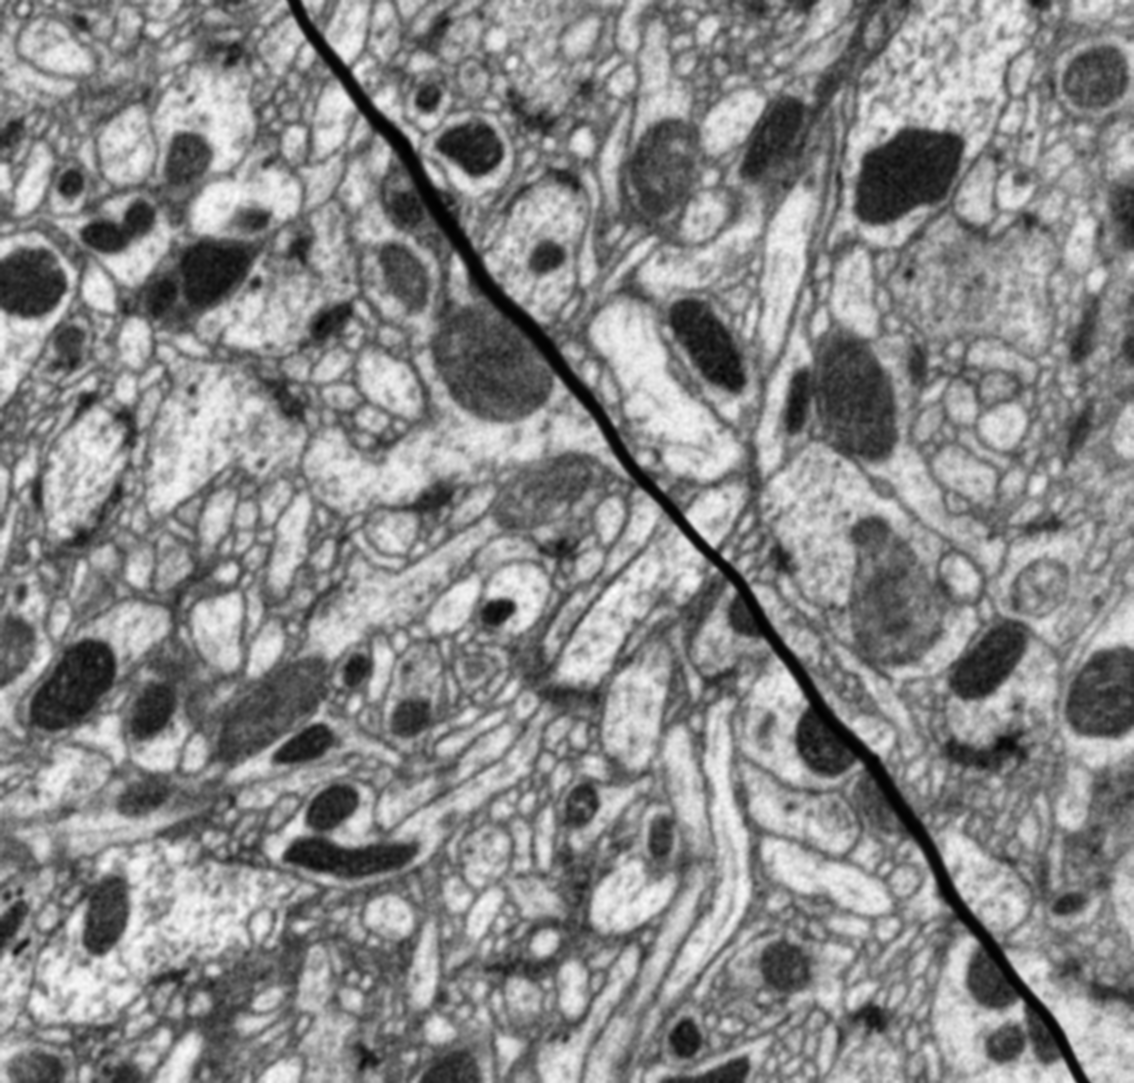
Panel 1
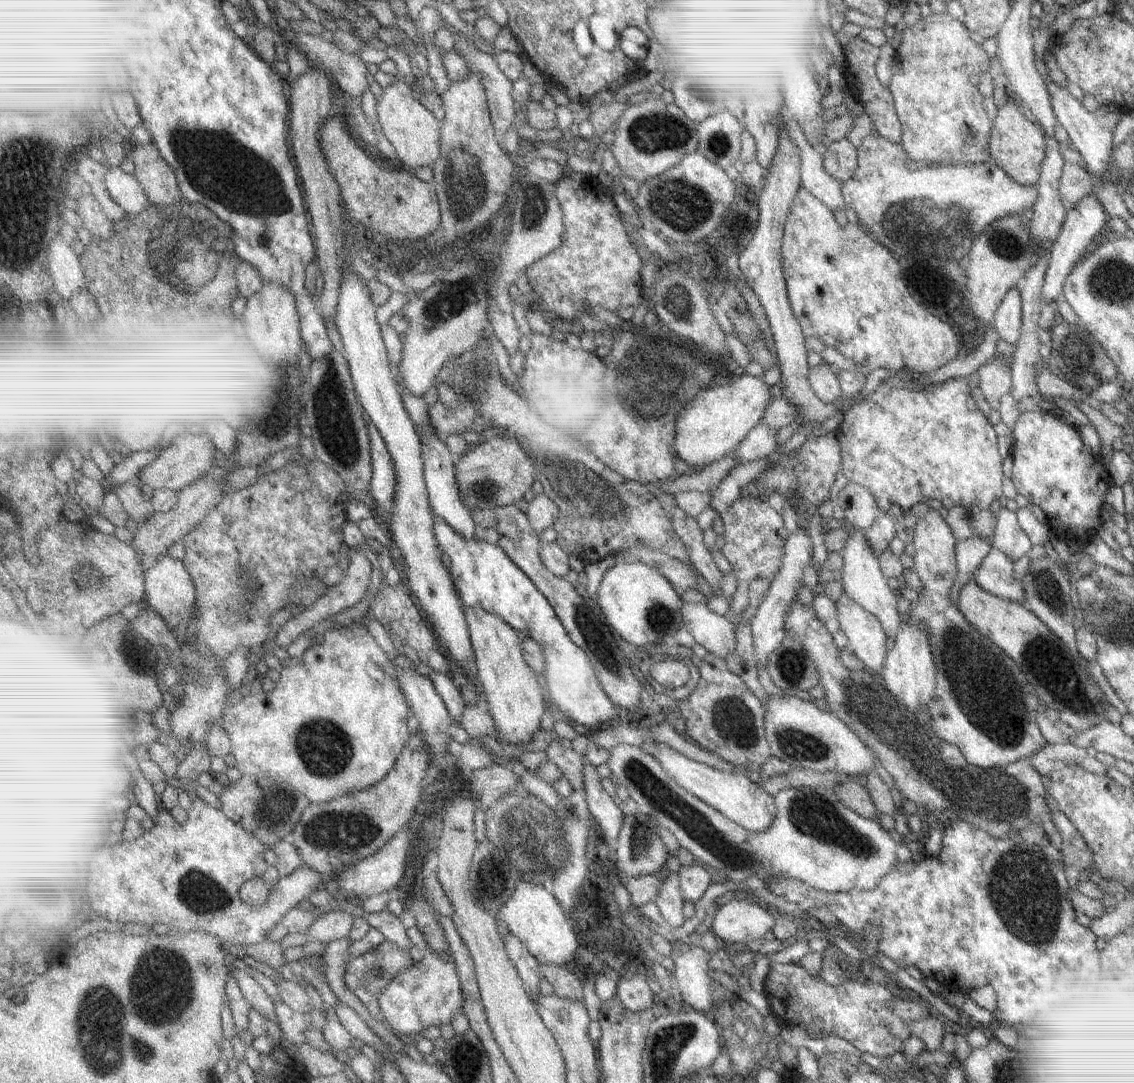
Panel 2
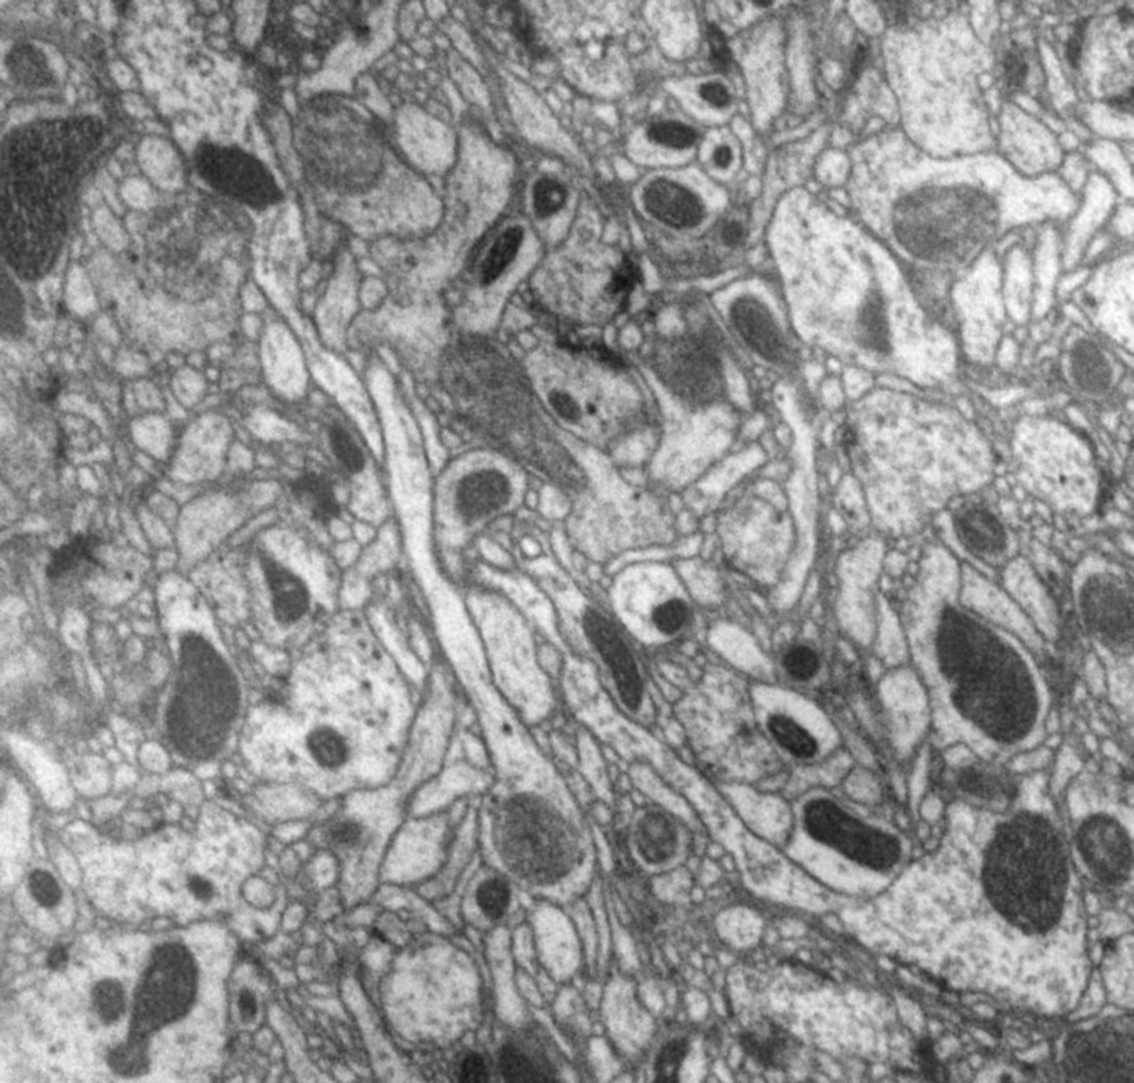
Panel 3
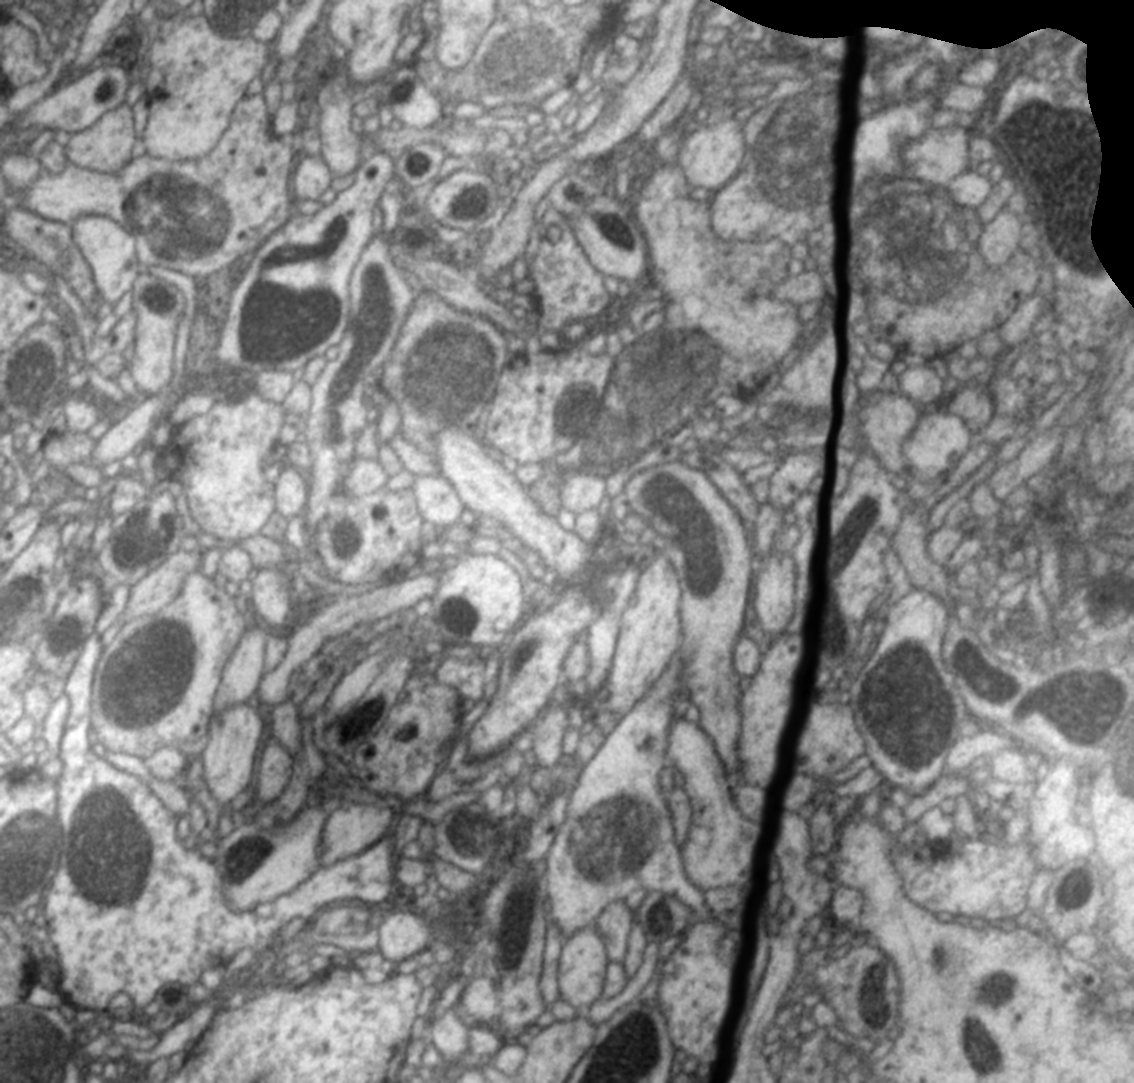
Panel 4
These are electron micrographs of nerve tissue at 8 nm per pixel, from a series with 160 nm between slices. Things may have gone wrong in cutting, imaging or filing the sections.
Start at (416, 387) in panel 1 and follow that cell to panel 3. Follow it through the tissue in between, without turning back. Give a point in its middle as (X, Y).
(695, 437)

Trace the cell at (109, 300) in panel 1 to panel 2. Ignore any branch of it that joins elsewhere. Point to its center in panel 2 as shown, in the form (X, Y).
(1081, 227)

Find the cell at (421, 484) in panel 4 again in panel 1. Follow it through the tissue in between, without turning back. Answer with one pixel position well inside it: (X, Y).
(366, 419)

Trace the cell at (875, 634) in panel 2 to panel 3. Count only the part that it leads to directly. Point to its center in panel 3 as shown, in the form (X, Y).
(857, 569)

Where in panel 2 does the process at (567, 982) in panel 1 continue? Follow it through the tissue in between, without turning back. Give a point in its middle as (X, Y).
(568, 1020)

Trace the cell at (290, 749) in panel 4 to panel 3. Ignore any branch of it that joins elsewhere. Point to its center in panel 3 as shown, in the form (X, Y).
(831, 773)

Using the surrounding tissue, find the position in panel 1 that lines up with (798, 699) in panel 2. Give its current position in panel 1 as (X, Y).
(341, 694)

